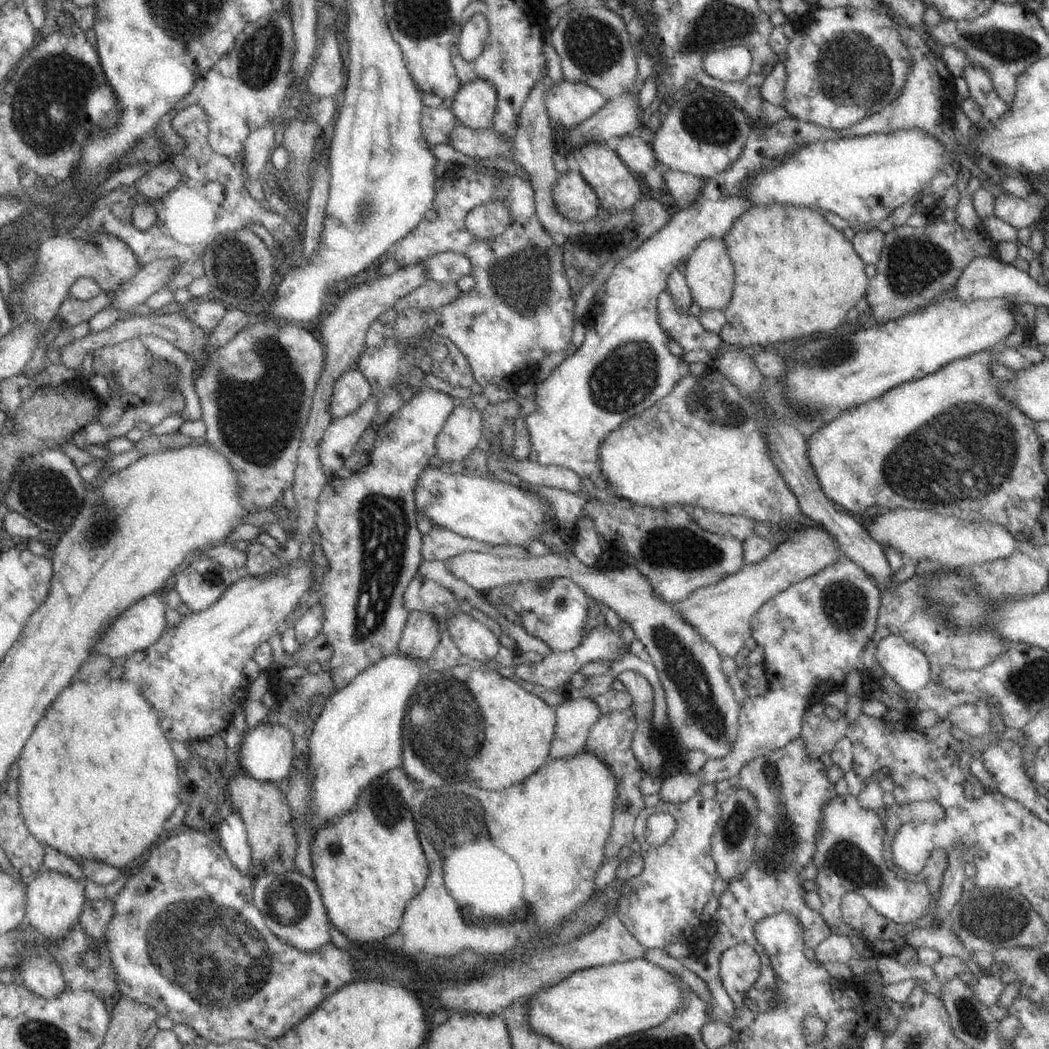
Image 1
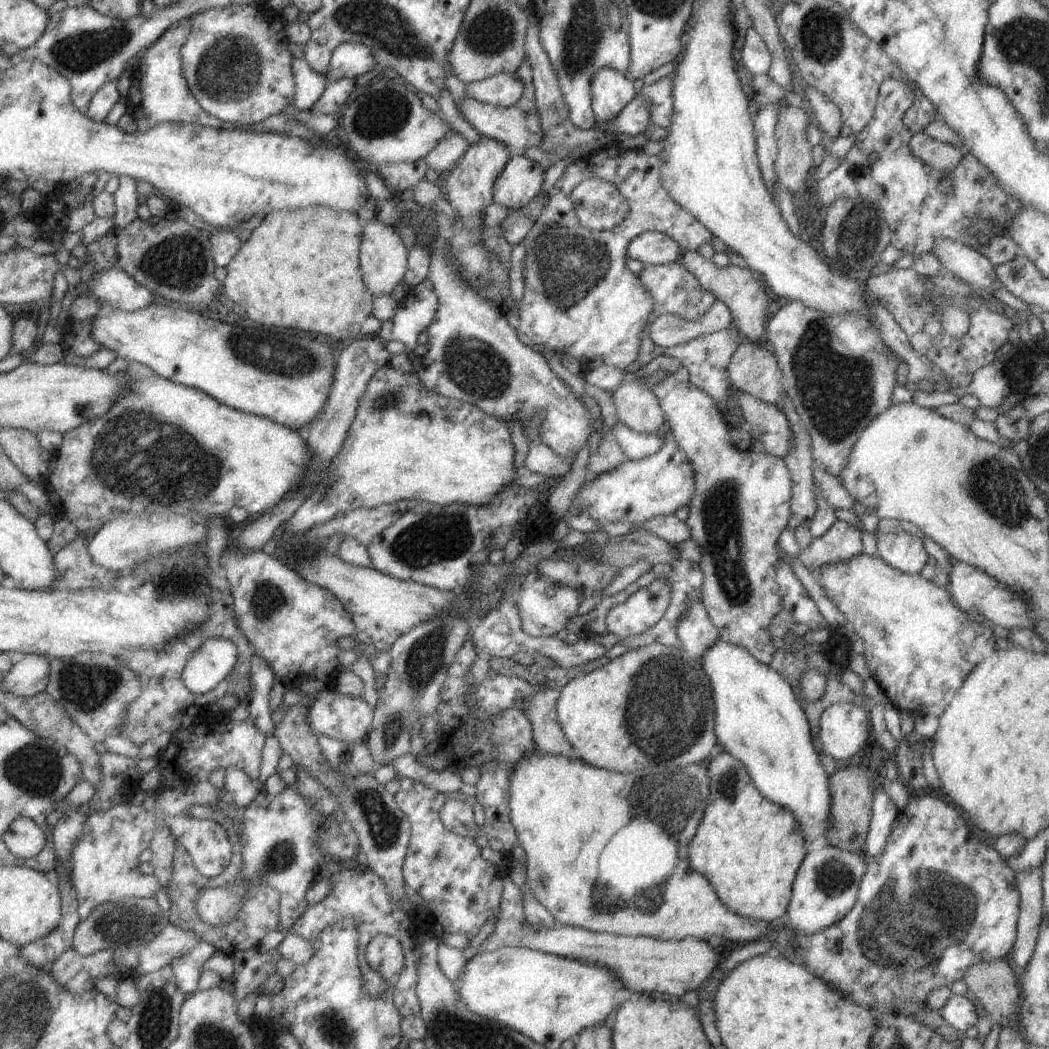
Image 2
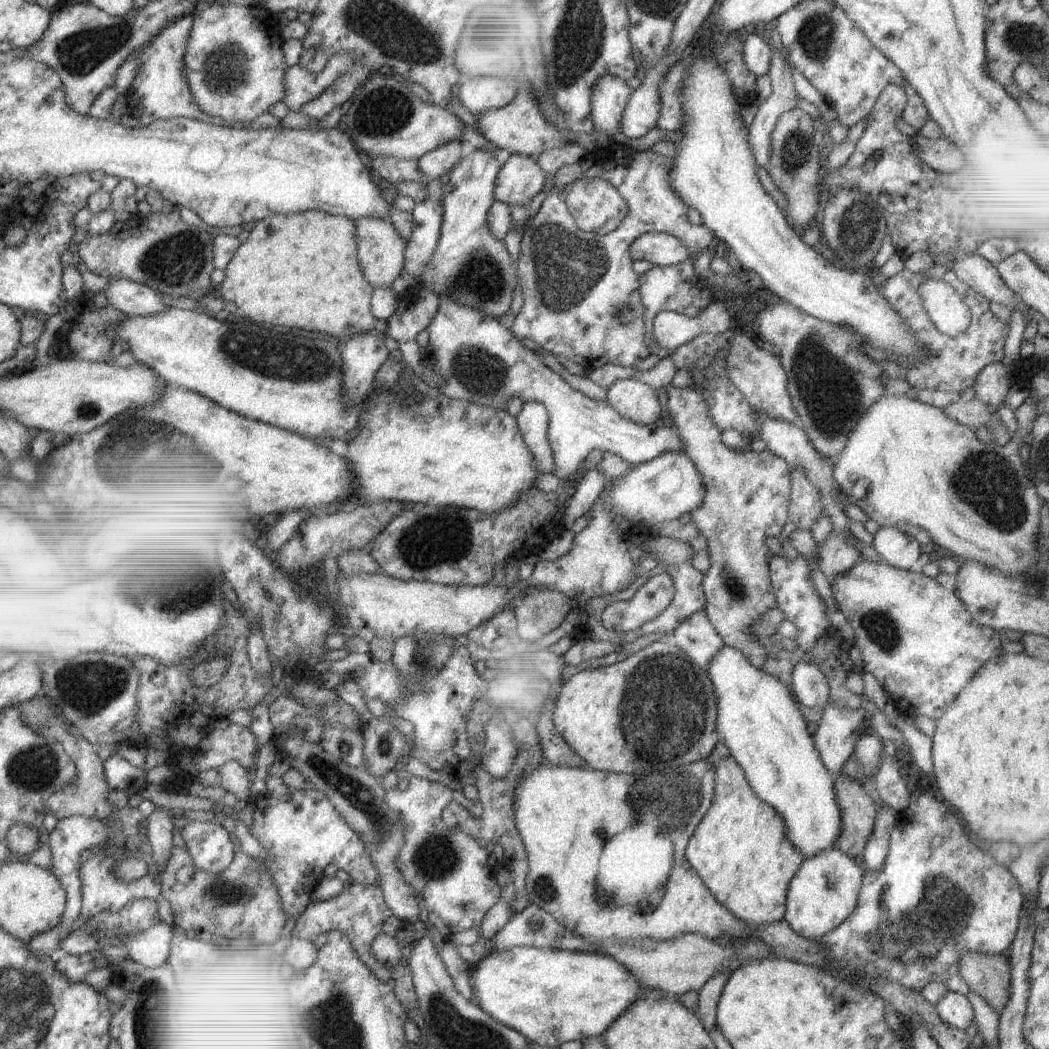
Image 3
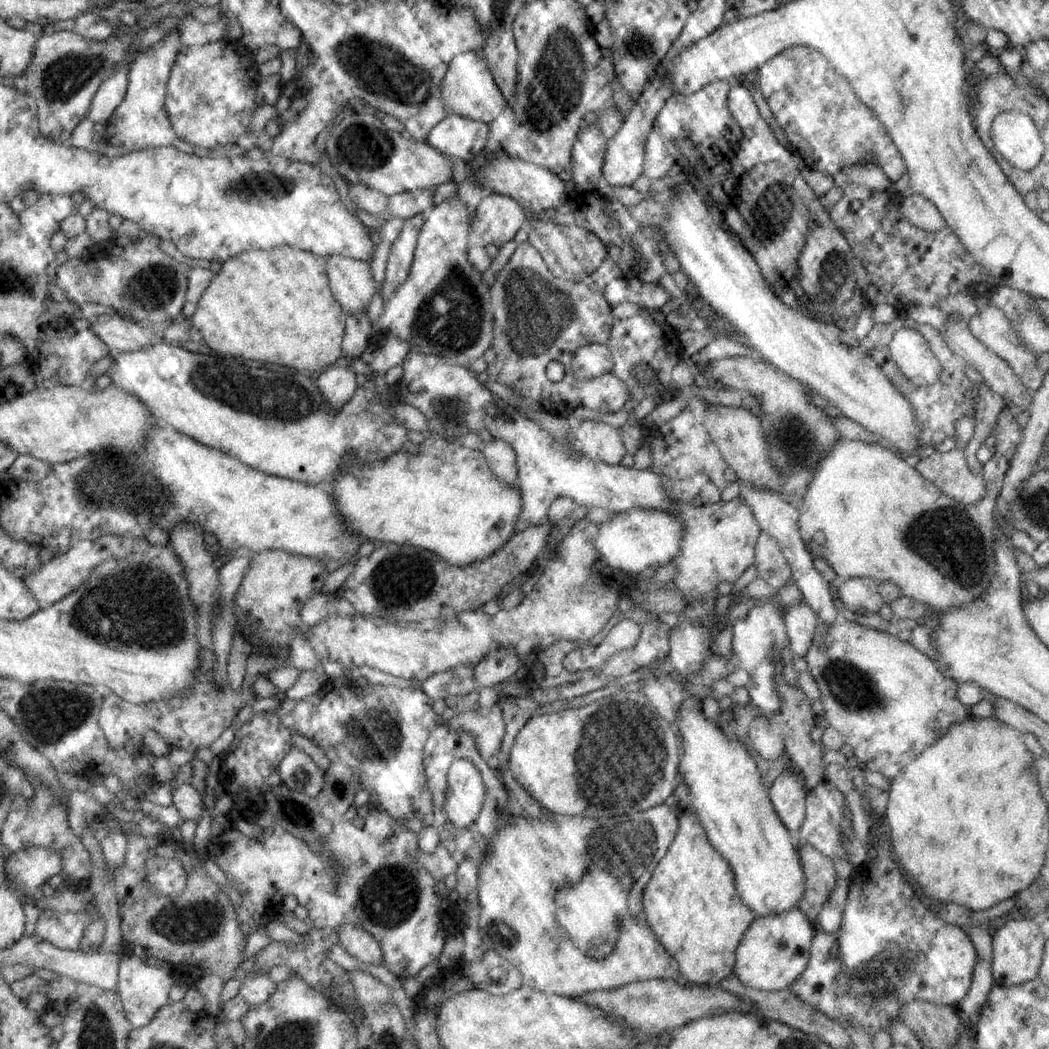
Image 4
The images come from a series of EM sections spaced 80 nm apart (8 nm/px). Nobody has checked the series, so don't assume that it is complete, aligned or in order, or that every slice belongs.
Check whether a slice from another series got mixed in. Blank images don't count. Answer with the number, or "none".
none

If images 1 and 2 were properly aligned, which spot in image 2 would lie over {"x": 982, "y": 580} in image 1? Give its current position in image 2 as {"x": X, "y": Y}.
{"x": 126, "y": 584}

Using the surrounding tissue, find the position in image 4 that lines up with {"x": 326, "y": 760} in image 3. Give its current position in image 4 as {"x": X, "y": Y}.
{"x": 284, "y": 795}

